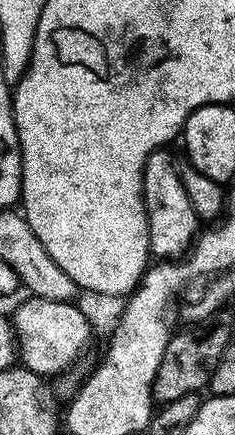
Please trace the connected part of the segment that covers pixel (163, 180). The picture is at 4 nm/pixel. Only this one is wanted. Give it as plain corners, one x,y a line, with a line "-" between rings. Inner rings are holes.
167,150
151,152
145,162
143,171
143,201
149,222
149,242
151,254
155,258
179,258
190,249
201,221
196,216
189,197
185,194
185,186
179,177
177,161

